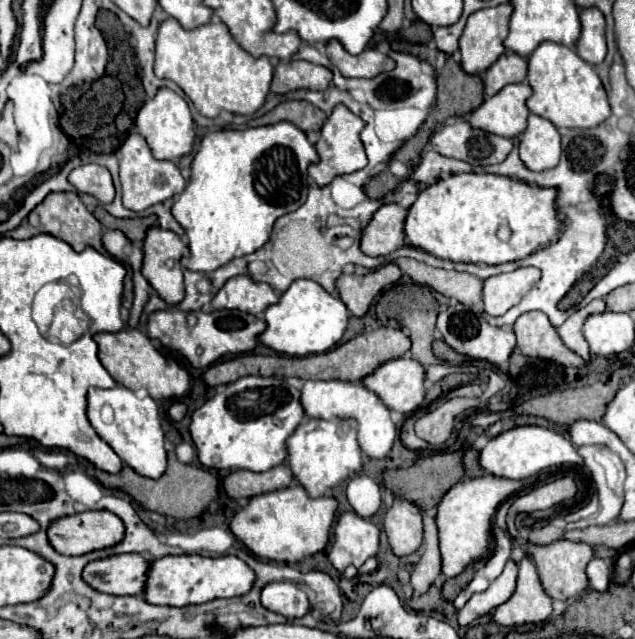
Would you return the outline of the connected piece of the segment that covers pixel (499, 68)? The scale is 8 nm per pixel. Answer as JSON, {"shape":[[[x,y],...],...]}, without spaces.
{"shape":[[[505,52],[487,72],[485,72],[485,96],[495,96],[503,86],[513,82],[523,82],[527,76],[527,60],[515,52]]]}

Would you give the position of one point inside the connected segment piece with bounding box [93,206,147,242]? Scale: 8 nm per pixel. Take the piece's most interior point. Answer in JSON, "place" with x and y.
{"place":[133,228]}

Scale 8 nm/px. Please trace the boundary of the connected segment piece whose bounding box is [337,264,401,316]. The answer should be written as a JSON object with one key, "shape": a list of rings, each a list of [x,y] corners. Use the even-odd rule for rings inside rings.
{"shape":[[[387,264],[369,272],[365,276],[357,274],[341,274],[337,280],[339,298],[347,306],[353,316],[365,316],[373,298],[387,286],[395,284],[401,278],[401,270],[397,264]]]}

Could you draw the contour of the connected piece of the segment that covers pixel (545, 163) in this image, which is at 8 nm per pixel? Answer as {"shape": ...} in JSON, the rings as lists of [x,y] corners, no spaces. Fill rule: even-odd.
{"shape":[[[529,114],[527,130],[521,134],[519,156],[529,170],[549,170],[559,164],[561,136],[553,122]]]}

